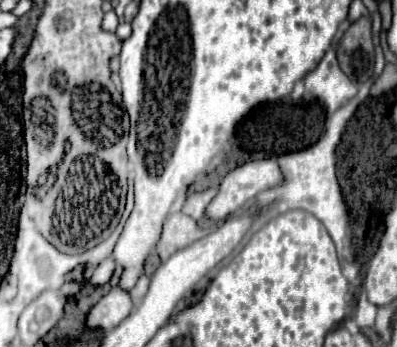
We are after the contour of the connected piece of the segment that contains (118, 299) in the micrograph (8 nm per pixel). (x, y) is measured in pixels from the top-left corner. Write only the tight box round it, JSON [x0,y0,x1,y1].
[86,287,134,329]

